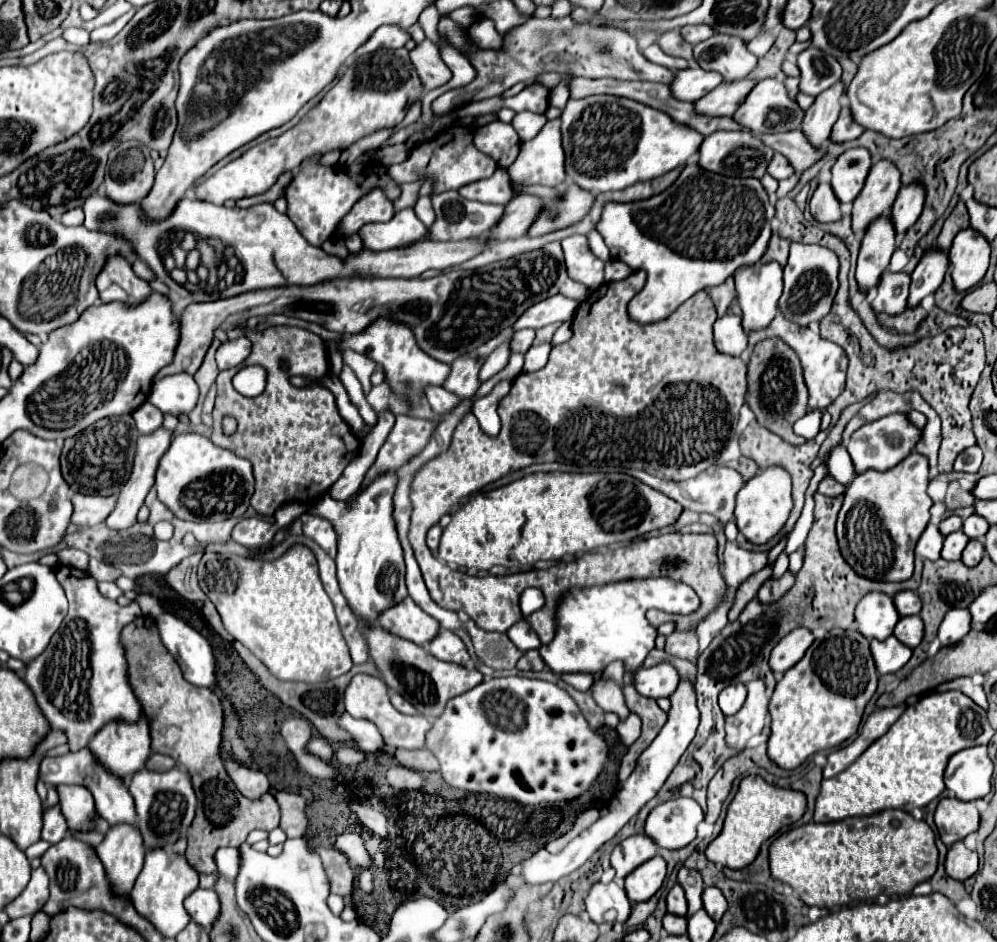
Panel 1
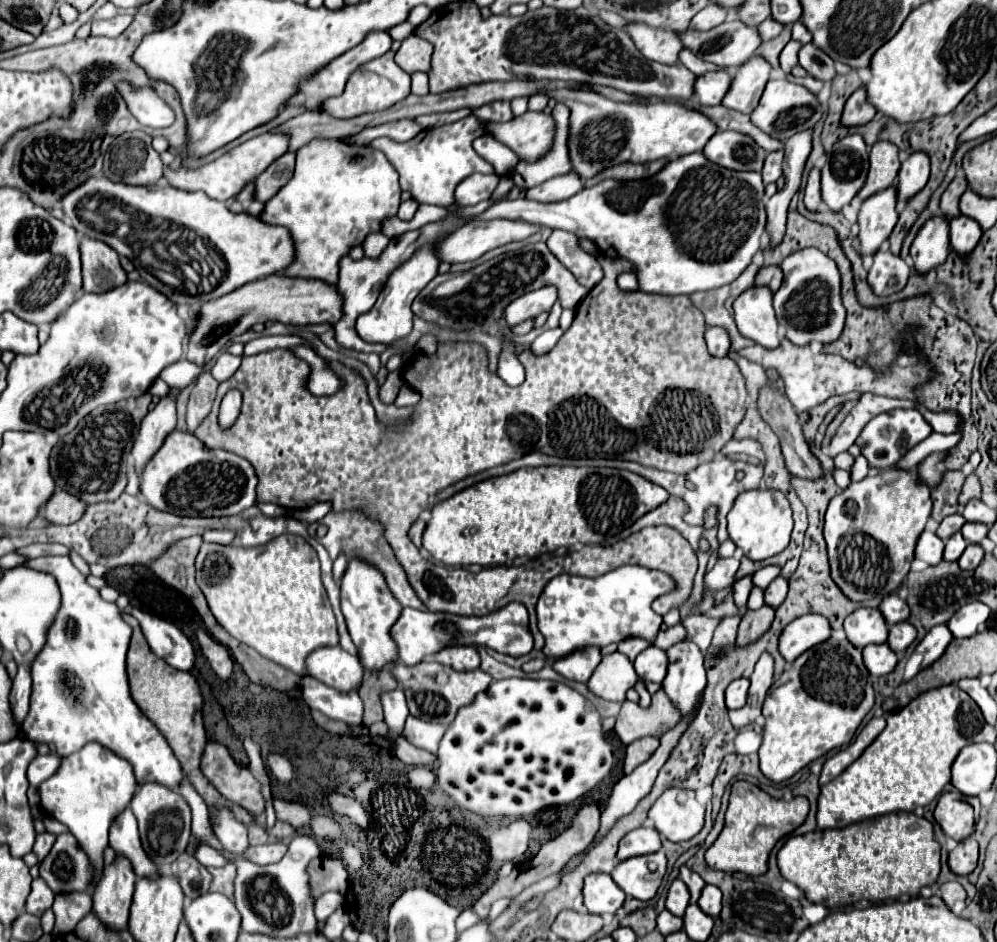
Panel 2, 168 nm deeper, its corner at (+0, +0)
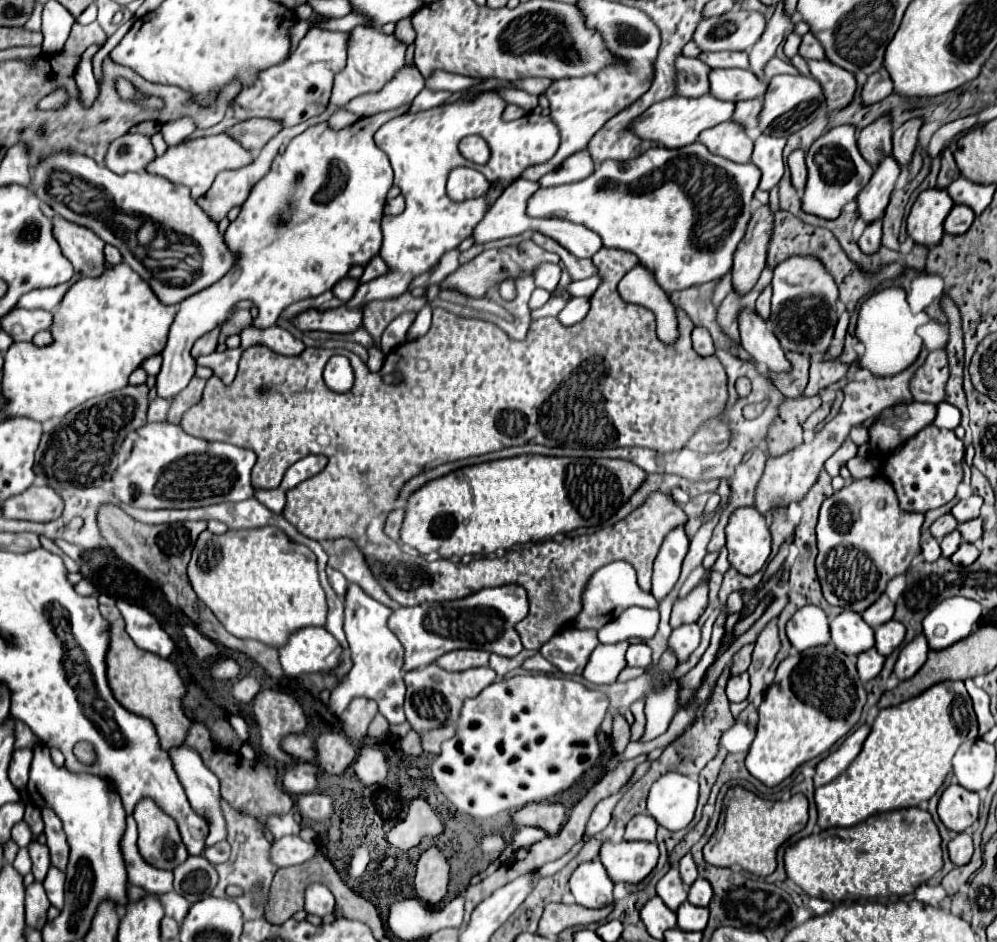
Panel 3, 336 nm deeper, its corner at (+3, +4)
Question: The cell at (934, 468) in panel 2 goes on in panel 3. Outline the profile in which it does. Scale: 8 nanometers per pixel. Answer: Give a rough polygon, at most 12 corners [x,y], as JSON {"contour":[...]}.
{"contour":[[922,428],[882,458],[904,512],[948,504],[964,444]]}

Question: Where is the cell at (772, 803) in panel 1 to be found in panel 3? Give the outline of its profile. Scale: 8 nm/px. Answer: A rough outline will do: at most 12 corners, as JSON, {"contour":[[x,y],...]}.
{"contour":[[726,792],[724,832],[704,848],[720,868],[776,870],[778,848],[808,822],[808,800]]}

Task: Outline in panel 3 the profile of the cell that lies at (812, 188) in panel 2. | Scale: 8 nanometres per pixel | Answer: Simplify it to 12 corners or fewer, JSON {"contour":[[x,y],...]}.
{"contour":[[802,150],[788,156],[792,186],[802,194],[806,184],[806,162]]}

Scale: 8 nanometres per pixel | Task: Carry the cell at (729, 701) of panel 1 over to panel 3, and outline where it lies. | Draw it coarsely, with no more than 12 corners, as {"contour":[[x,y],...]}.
{"contour":[[748,674],[728,680],[726,694],[730,702],[742,702],[748,696]]}

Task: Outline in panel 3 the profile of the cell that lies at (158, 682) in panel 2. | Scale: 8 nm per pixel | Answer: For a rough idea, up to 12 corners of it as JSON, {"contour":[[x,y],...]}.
{"contour":[[116,606],[106,678],[114,698],[148,718],[170,750],[190,720],[174,664],[138,650]]}

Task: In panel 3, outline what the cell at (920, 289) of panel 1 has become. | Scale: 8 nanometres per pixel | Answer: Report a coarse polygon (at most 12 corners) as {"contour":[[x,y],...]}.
{"contour":[[944,188],[918,194],[908,216],[914,242],[932,246],[954,206]]}

